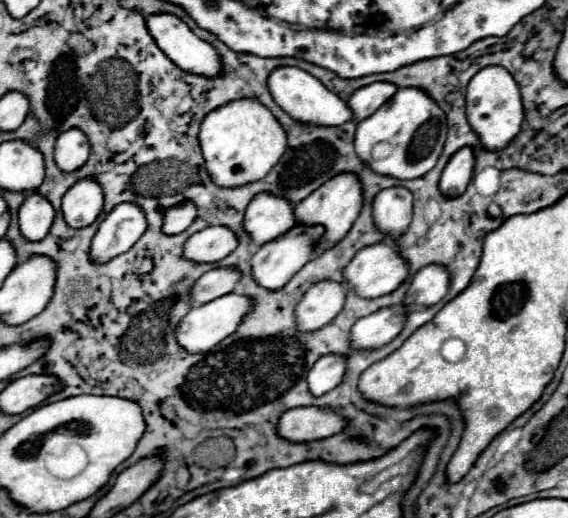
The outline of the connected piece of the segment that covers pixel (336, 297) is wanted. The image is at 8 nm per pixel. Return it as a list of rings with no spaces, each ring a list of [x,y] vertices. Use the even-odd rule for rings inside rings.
[[[325,280],[313,284],[295,308],[299,330],[309,332],[329,324],[343,310],[345,296],[347,290],[341,282]]]

